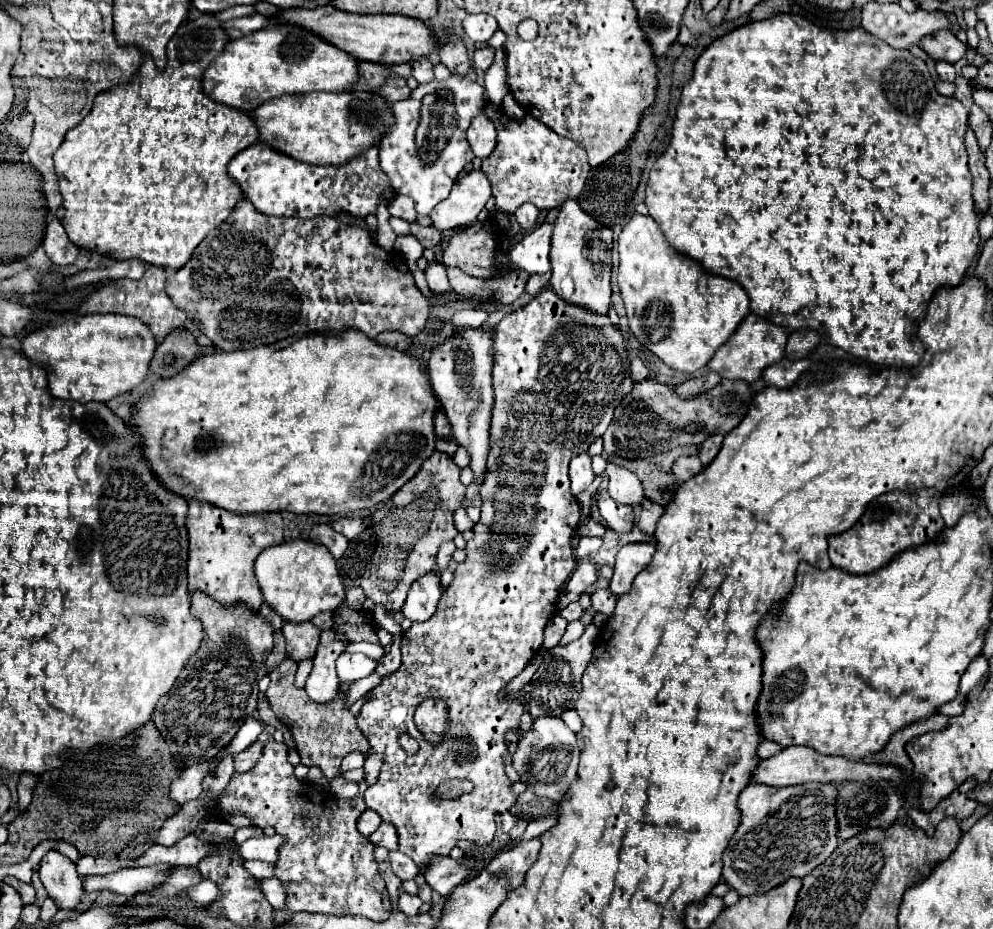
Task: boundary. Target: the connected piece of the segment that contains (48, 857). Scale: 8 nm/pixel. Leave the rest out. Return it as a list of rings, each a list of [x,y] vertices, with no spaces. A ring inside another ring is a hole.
[[[59,851],[45,853],[39,863],[39,875],[57,907],[73,909],[79,903],[83,885],[79,873],[75,871],[75,863],[69,857]]]

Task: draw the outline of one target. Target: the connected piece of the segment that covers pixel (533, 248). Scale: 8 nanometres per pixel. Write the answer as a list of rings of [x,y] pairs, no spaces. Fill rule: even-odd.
[[[543,223],[535,231],[527,233],[509,253],[507,265],[511,269],[523,269],[527,273],[547,273],[549,265],[549,241],[551,241],[551,225]]]

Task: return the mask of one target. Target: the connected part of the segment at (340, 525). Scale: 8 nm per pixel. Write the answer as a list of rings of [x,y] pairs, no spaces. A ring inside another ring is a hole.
[[[341,517],[333,523],[333,529],[343,533],[347,539],[355,539],[363,531],[363,519],[361,517]]]

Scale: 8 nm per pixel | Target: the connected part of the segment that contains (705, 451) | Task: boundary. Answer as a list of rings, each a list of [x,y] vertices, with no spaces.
[[[715,433],[713,437],[707,437],[705,443],[699,445],[699,459],[701,459],[703,465],[709,465],[713,461],[713,457],[721,449],[721,443],[723,443],[723,435],[721,433]]]

